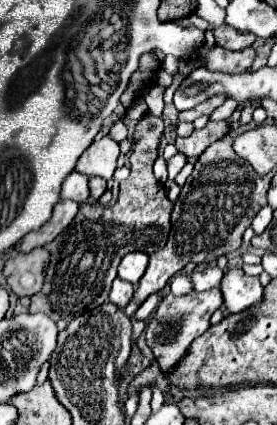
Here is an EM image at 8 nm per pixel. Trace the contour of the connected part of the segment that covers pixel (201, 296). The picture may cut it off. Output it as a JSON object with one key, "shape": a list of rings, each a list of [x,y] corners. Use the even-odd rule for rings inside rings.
{"shape":[[[212,288],[206,292],[190,292],[186,296],[172,296],[168,294],[156,308],[156,312],[152,314],[150,322],[148,322],[148,330],[146,330],[146,340],[150,350],[154,352],[156,360],[160,362],[160,368],[164,372],[168,372],[172,366],[176,366],[180,362],[180,358],[188,352],[188,346],[192,344],[194,338],[198,338],[200,334],[204,334],[210,328],[210,316],[214,310],[218,310],[222,306],[222,292],[220,288]]]}

